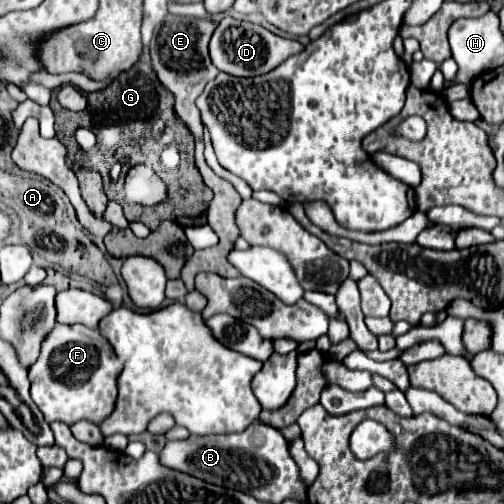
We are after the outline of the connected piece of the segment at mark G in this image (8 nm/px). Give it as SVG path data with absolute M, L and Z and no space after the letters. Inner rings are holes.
M144 51L140 63L132 67L130 71L122 73L118 79L114 79L106 89L88 93L88 123L84 123L88 129L92 129L98 137L96 147L90 153L84 153L76 139L74 139L74 113L64 109L56 99L56 89L50 99L50 107L56 115L56 137L68 147L68 159L74 167L94 169L102 175L106 183L106 191L114 195L114 185L110 183L110 167L120 161L122 157L128 157L128 167L136 163L152 163L154 171L164 179L168 185L168 199L152 205L152 207L130 207L126 203L126 219L128 221L140 221L148 225L150 229L156 229L160 221L172 219L182 227L190 225L204 225L206 223L206 211L212 201L212 189L208 189L194 165L194 137L188 131L188 127L176 117L174 111L174 97L168 89L162 87L156 73L150 67L150 55Z

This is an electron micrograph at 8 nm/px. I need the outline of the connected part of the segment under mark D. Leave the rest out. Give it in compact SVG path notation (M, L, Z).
M224 17L212 39L210 39L210 59L212 63L228 73L228 75L236 75L236 77L256 77L256 75L264 75L272 69L276 69L276 65L284 63L290 55L296 55L304 49L302 43L292 41L292 39L284 39L278 37L274 33L270 33L268 29L254 25L254 23L246 23L246 21L238 21L232 17Z

